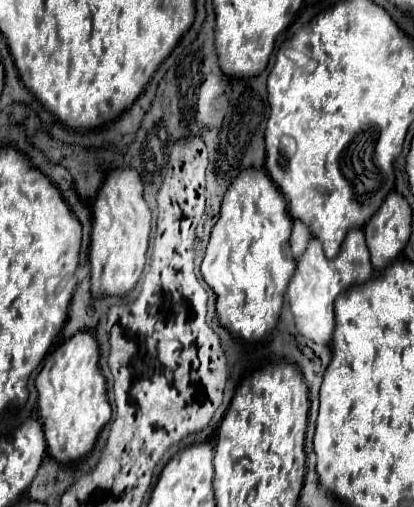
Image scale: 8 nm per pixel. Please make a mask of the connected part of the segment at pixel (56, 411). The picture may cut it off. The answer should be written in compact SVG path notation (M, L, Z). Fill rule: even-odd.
M81 329L45 357L45 365L35 379L35 387L39 391L37 405L45 429L47 451L55 461L67 463L87 455L93 449L101 427L111 417L99 357L101 353L95 337L87 329Z

